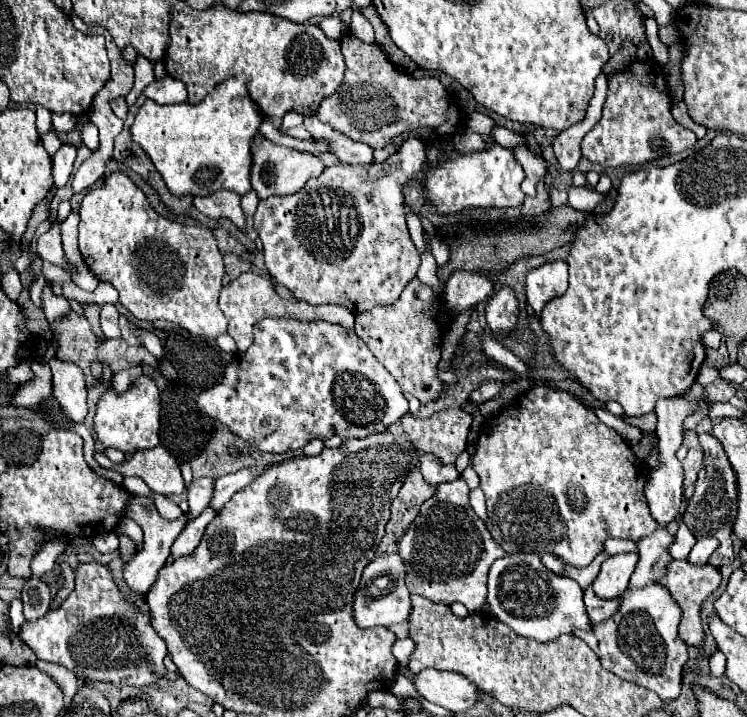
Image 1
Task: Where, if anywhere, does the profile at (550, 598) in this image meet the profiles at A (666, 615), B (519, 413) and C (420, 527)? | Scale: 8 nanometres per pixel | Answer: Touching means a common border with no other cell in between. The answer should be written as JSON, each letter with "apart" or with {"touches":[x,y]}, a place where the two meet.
{"A":{"touches":[582,629]},"B":{"touches":[523,551]},"C":{"touches":[487,576]}}

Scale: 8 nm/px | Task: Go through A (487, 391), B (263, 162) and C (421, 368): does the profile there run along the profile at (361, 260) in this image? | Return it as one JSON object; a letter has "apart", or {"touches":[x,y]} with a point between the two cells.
{"A":"apart","B":{"touches":[296,191]},"C":{"touches":[389,304]}}

